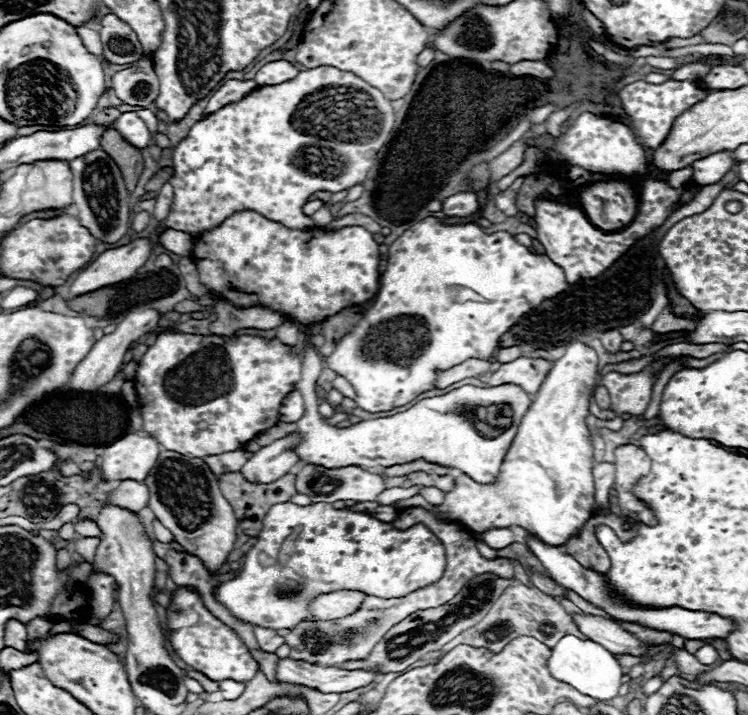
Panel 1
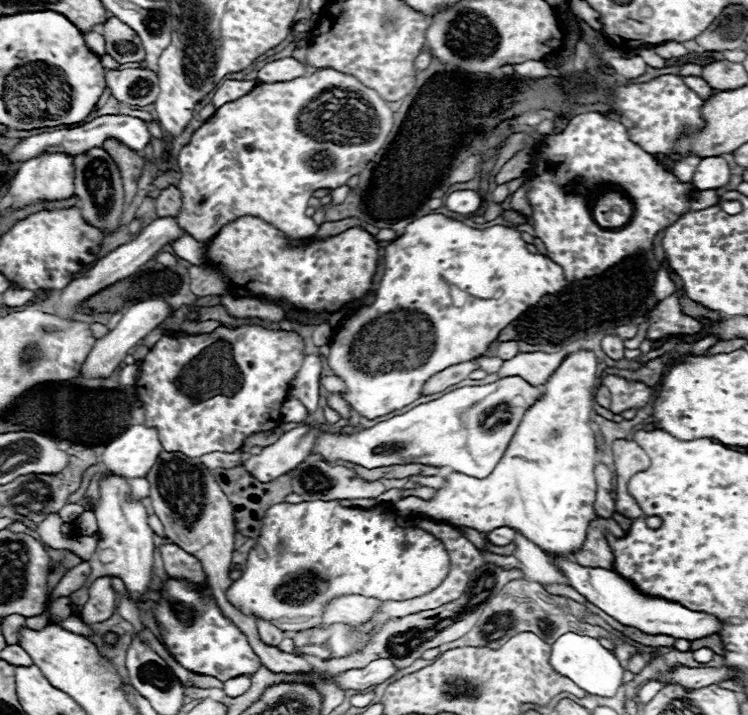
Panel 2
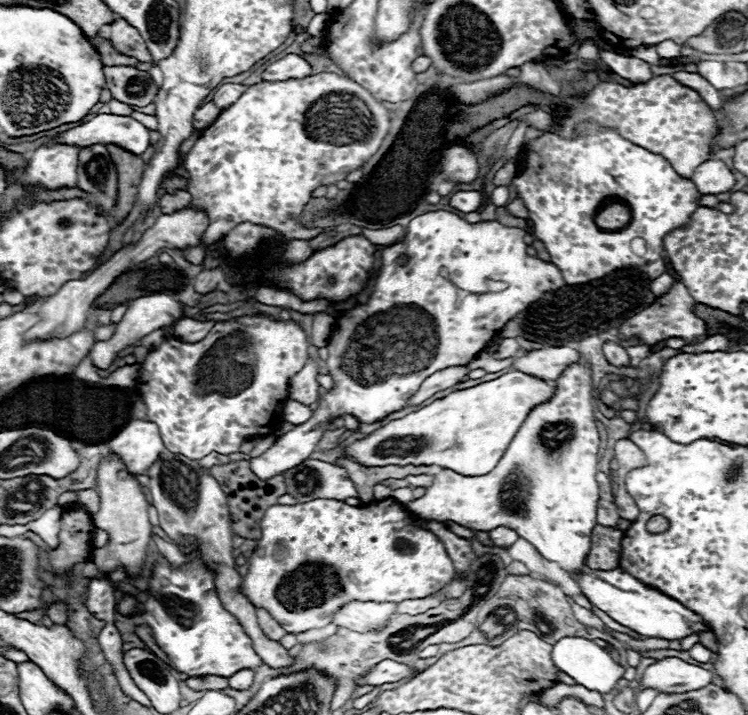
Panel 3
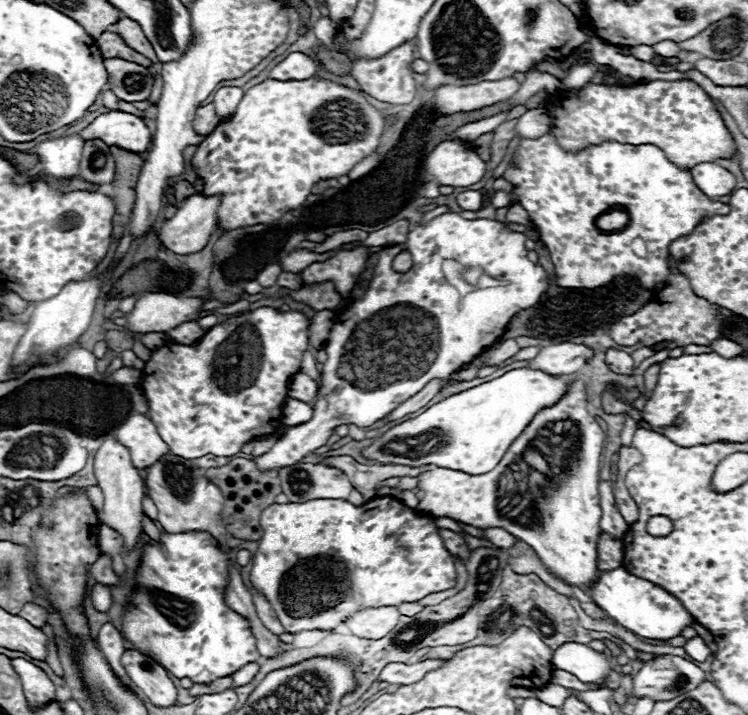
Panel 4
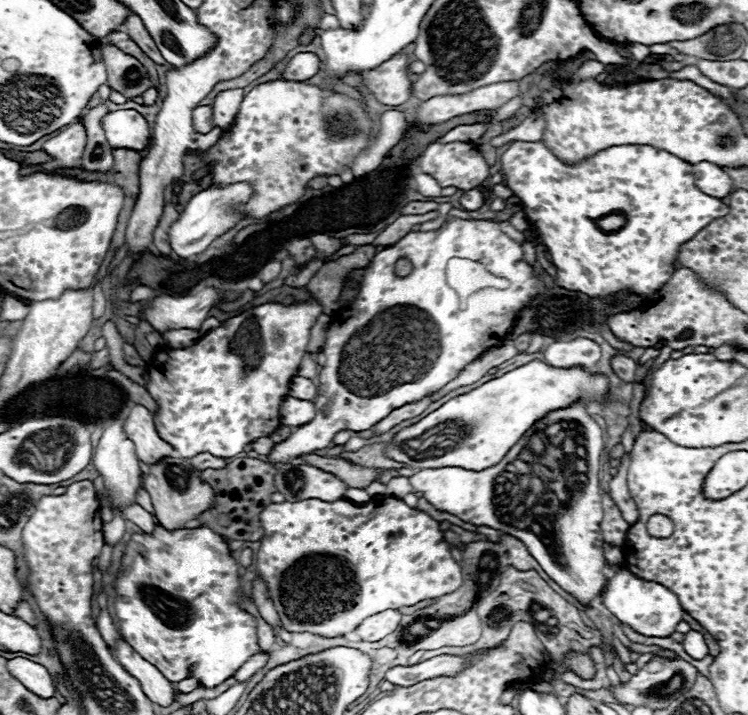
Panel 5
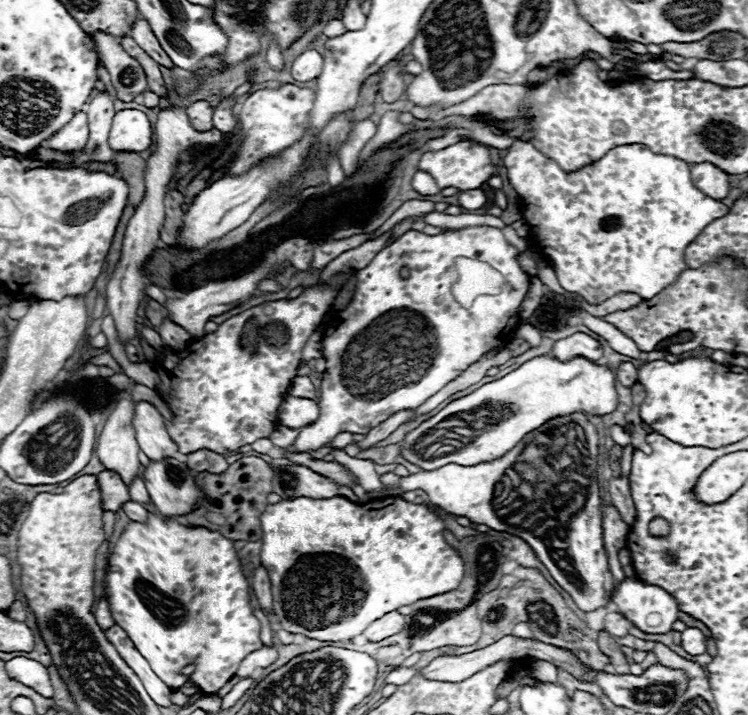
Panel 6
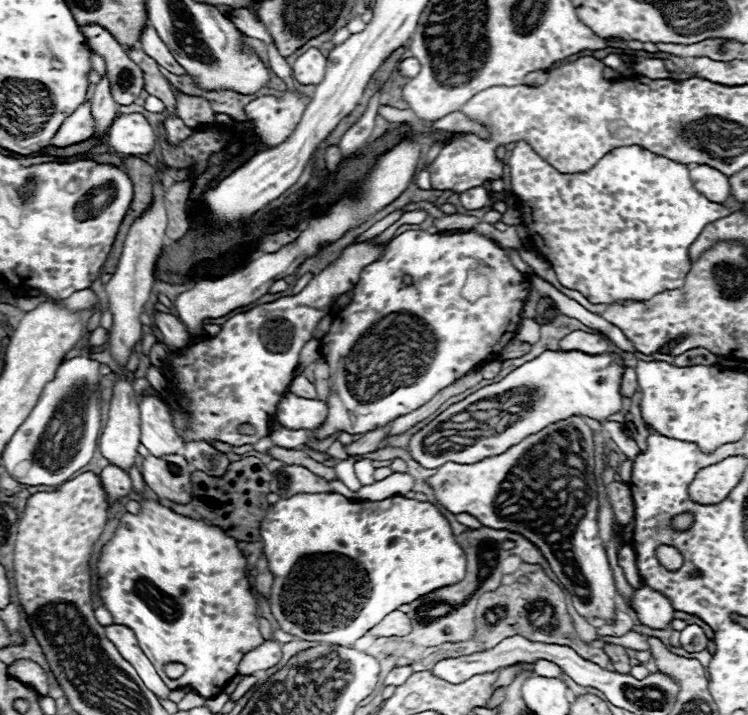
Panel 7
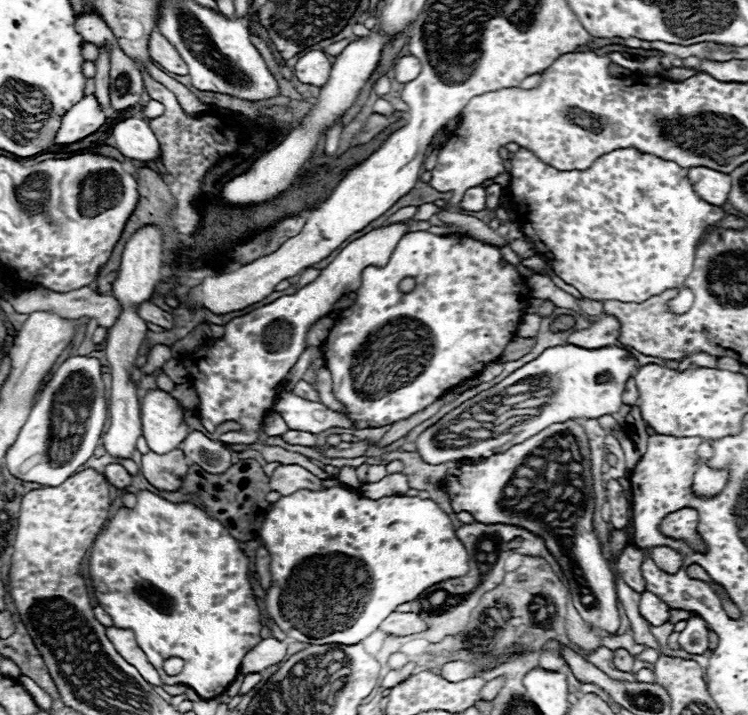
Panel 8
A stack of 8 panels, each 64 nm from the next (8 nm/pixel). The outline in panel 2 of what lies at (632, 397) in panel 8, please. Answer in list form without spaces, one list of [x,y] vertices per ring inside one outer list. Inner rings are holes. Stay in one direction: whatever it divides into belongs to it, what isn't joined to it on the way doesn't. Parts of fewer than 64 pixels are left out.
[[[610,334],[610,336],[602,338],[602,350],[614,360],[624,358],[624,344],[622,344],[622,338],[616,336],[616,334]]]

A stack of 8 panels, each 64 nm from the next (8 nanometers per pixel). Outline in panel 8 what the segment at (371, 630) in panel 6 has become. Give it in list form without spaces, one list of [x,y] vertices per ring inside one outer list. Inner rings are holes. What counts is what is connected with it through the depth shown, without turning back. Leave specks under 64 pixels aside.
[[[392,612],[380,626],[378,630],[394,636],[410,636],[420,630],[424,630],[426,624],[420,620],[418,614],[412,612]]]

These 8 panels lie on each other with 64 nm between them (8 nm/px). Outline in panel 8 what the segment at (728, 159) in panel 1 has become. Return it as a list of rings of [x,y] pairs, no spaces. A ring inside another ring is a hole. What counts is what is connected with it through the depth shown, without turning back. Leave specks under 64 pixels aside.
[[[696,166],[688,170],[690,182],[698,196],[714,206],[722,206],[728,200],[730,192],[730,176],[706,166]]]

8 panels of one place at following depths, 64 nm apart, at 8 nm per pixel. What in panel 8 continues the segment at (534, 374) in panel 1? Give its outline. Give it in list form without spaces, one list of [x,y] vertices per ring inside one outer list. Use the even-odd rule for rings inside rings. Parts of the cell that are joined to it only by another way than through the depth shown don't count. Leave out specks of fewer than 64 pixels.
[[[600,314],[594,324],[590,324],[588,330],[576,330],[568,336],[566,344],[574,344],[586,350],[596,350],[596,348],[606,348],[618,344],[620,336],[620,324],[612,316]]]

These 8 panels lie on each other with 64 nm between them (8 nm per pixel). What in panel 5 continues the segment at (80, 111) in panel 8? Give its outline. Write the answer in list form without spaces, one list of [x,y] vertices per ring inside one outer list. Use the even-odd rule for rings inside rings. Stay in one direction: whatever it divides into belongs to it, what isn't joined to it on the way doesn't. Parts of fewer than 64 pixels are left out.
[[[74,120],[74,124],[70,124],[66,130],[62,130],[58,136],[46,140],[42,144],[42,150],[52,156],[54,160],[60,160],[60,162],[70,162],[70,160],[76,160],[82,156],[84,152],[84,146],[86,146],[86,132],[84,132],[84,126]]]

